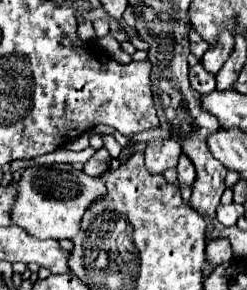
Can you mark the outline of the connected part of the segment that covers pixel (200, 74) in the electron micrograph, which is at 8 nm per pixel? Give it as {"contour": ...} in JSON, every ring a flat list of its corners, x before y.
{"contour":[[201,63,189,69,189,81,191,81,191,87,199,91,199,95,209,95,215,89,215,75,205,71]]}

